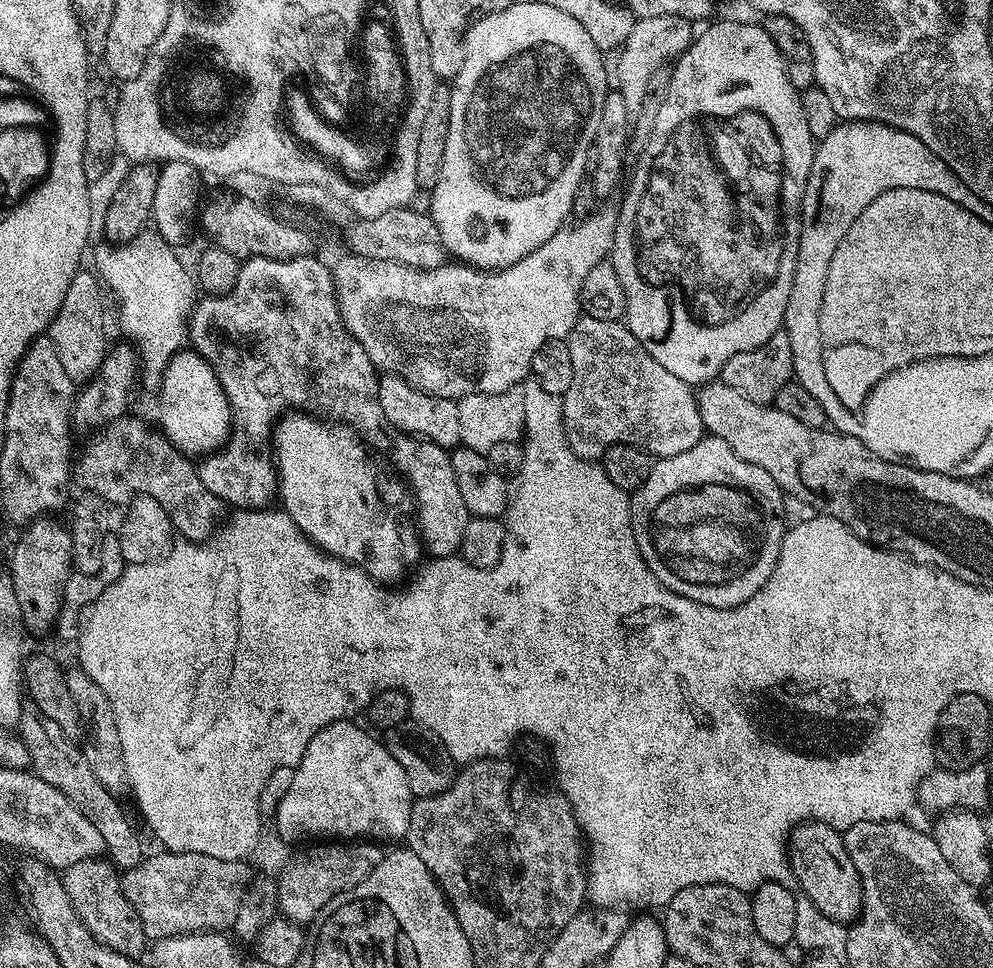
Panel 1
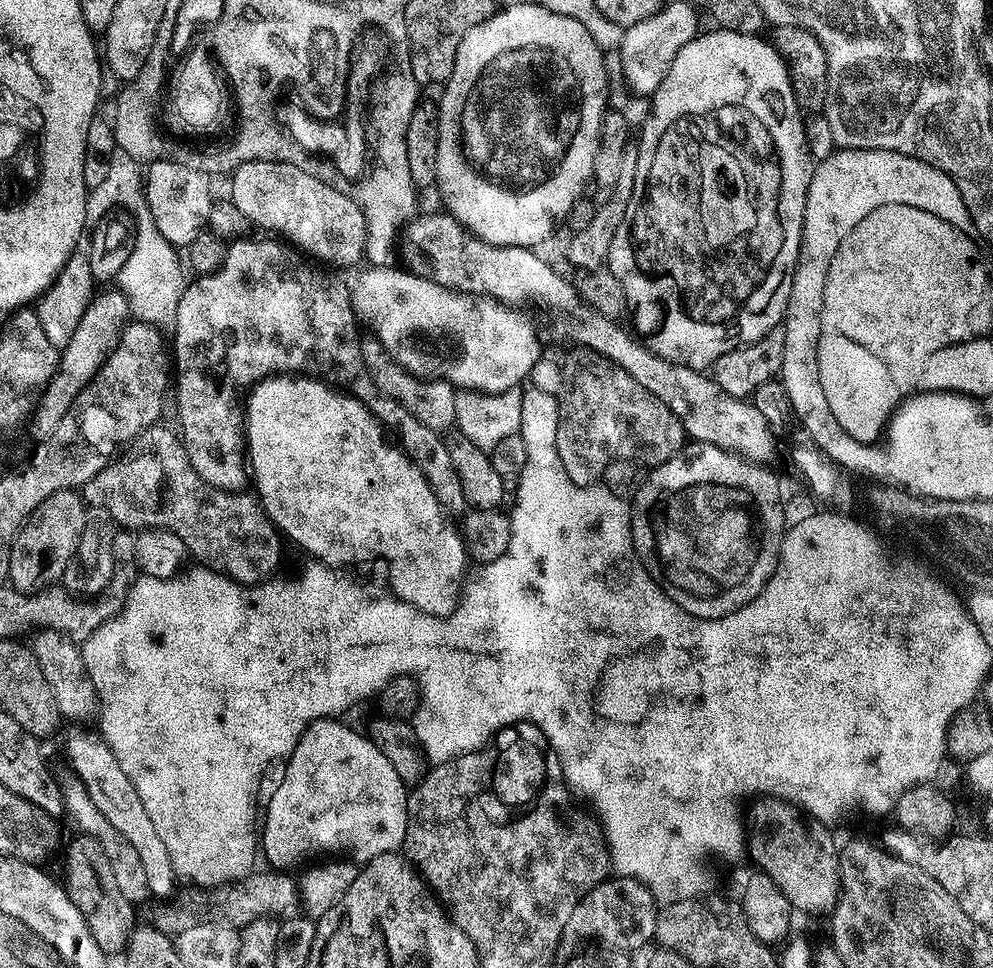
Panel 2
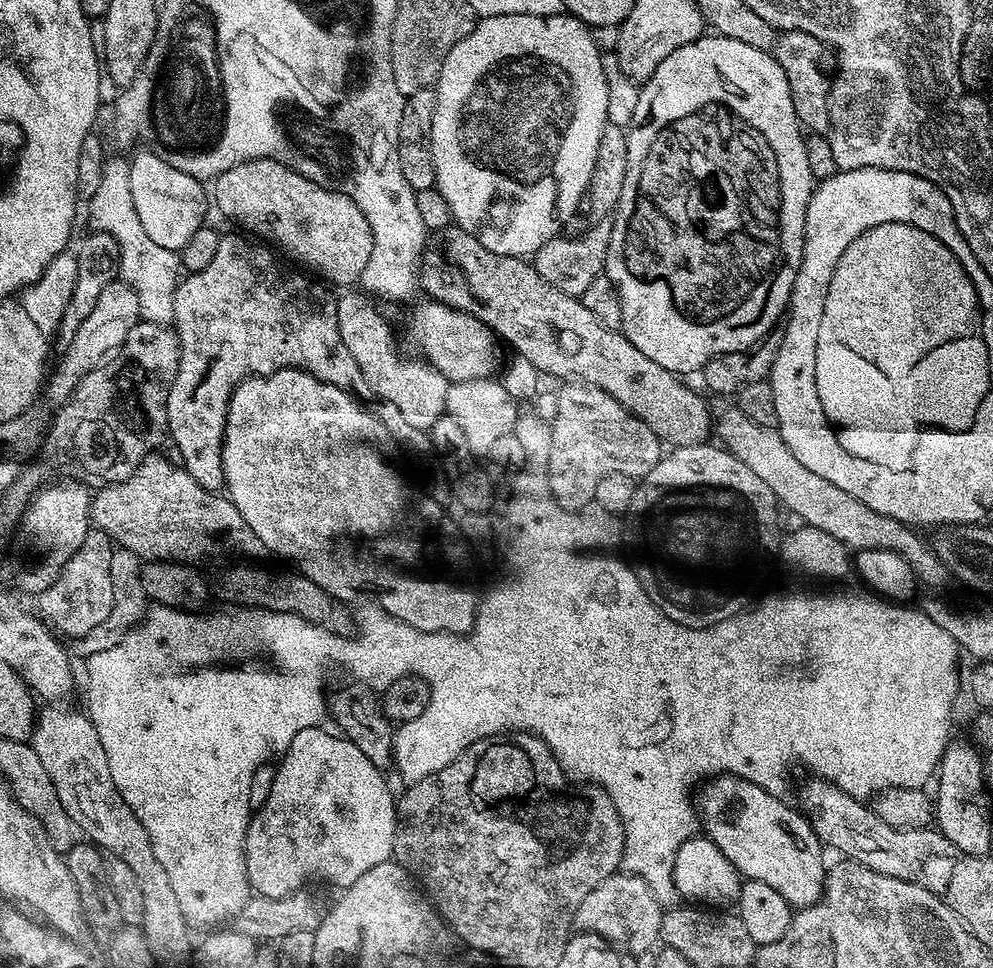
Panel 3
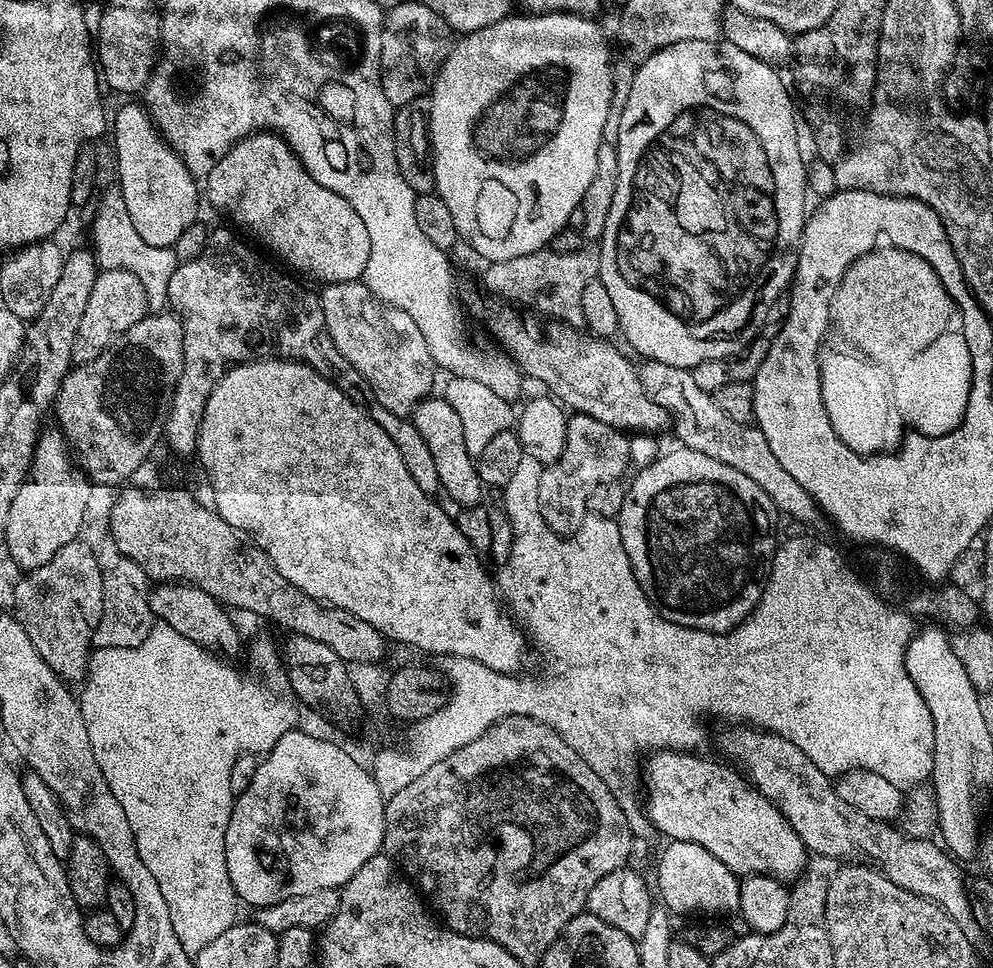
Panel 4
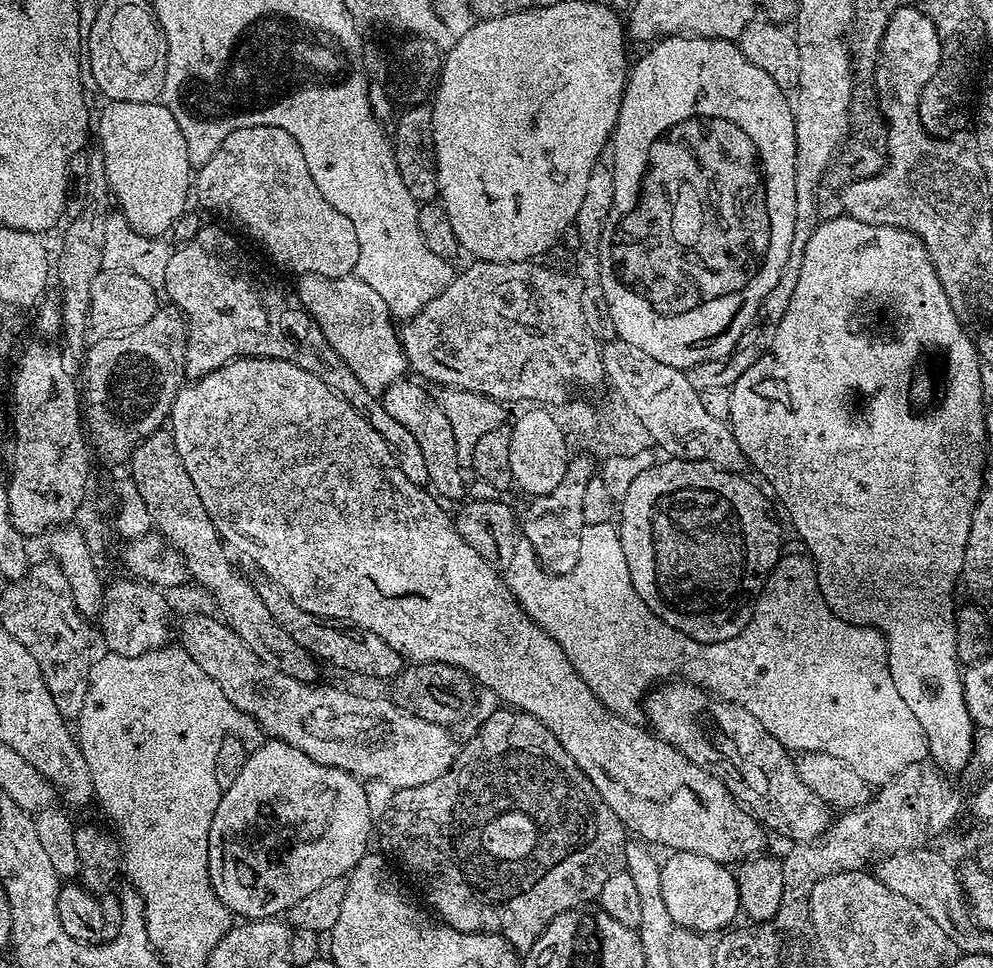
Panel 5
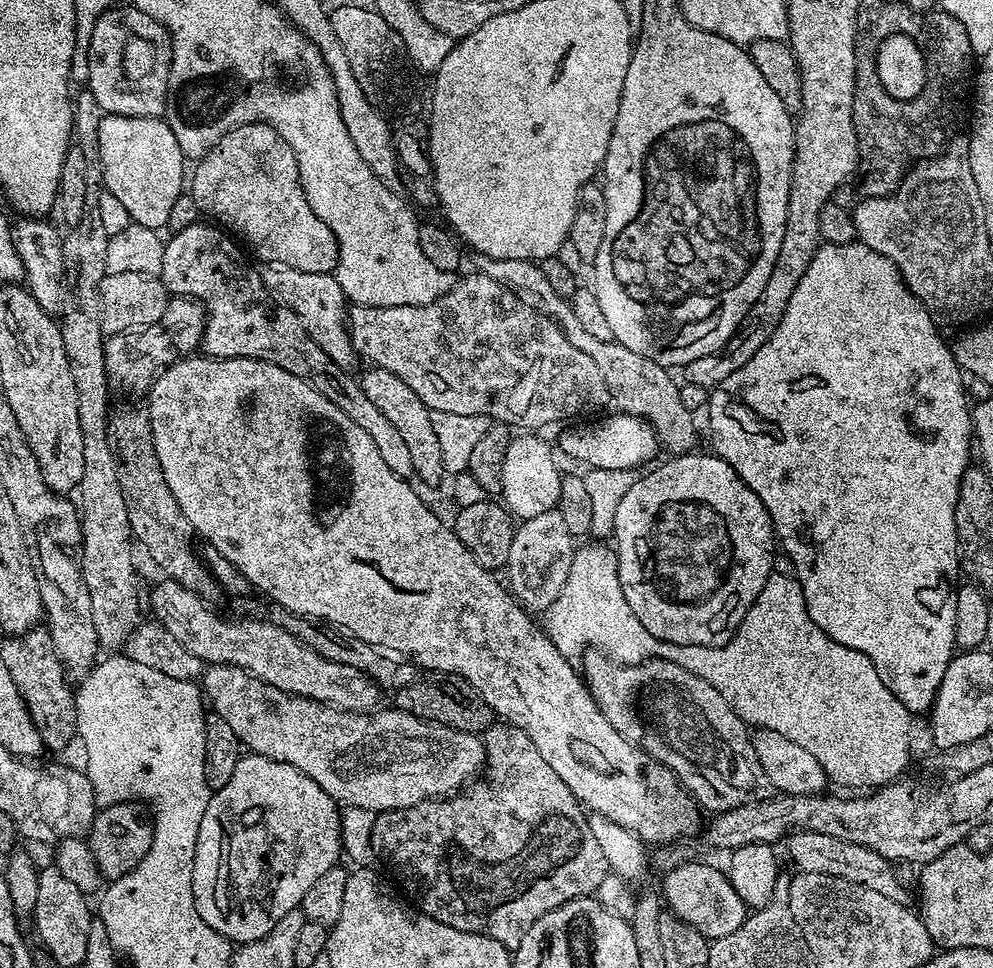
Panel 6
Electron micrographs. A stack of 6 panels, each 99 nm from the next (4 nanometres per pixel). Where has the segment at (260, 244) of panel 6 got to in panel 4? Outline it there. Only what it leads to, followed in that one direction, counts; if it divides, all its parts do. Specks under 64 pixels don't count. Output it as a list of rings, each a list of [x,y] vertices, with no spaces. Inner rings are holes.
[[[267,130],[245,136],[210,170],[206,184],[207,203],[209,200],[225,212],[233,225],[241,224],[253,232],[289,264],[289,269],[297,268],[292,270],[301,277],[313,276],[324,286],[363,277],[366,262],[370,262],[366,222],[358,218],[346,198],[326,190],[306,171],[283,136]]]

